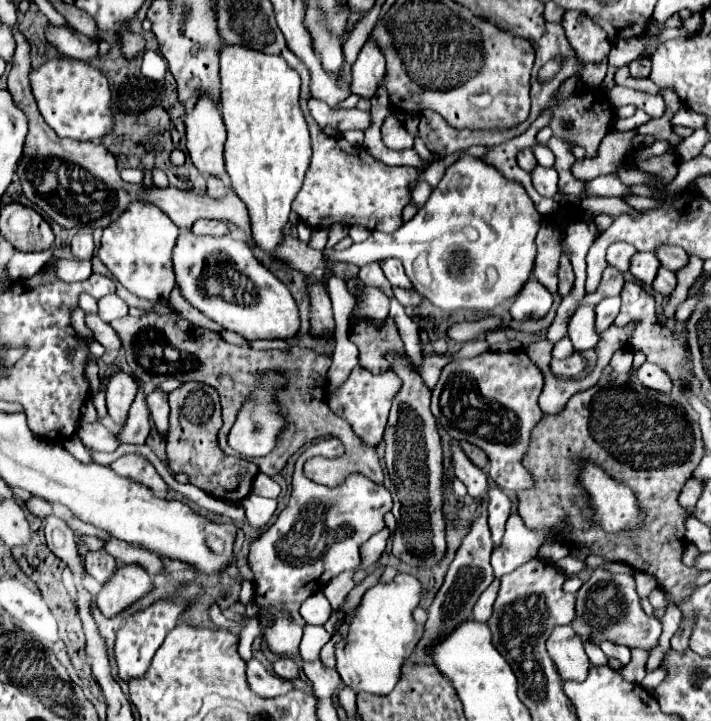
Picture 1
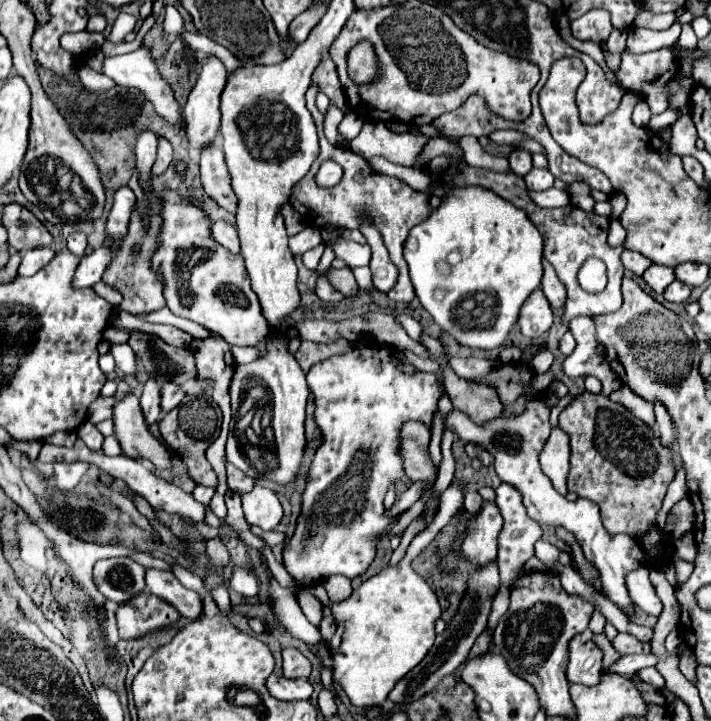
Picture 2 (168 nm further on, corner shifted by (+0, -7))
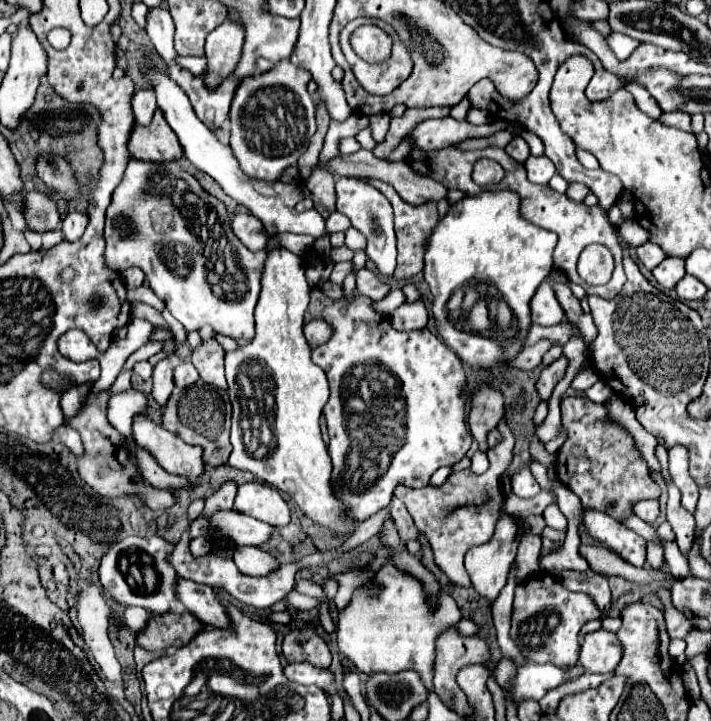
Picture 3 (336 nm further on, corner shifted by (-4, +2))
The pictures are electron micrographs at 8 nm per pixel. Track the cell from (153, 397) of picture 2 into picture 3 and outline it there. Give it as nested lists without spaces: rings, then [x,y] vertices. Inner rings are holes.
[[[160,360],[156,366],[154,366],[154,374],[152,374],[152,380],[154,380],[154,388],[152,388],[152,398],[164,406],[172,394],[172,388],[174,388],[174,380],[172,380],[172,364],[170,360]]]

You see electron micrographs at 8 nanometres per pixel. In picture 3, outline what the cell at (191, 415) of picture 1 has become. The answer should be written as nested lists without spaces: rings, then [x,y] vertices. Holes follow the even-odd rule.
[[[198,382],[198,384],[184,388],[180,396],[174,392],[174,398],[170,398],[170,402],[166,404],[166,410],[162,414],[162,426],[168,432],[180,436],[186,444],[202,446],[204,462],[208,466],[222,466],[228,462],[228,456],[232,452],[232,444],[228,440],[230,418],[228,418],[228,404],[218,388]]]

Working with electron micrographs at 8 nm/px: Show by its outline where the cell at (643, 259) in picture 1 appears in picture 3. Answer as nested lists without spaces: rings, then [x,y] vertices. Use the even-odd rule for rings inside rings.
[[[666,258],[660,266],[656,266],[652,270],[652,274],[658,280],[658,284],[662,284],[668,290],[672,290],[684,278],[684,274],[686,274],[684,260],[682,258]]]

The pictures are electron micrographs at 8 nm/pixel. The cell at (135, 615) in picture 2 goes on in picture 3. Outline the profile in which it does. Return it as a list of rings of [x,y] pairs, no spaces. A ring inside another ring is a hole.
[[[188,612],[162,614],[160,618],[152,616],[146,630],[138,634],[138,646],[152,652],[182,648],[202,630],[204,630],[204,624]]]

